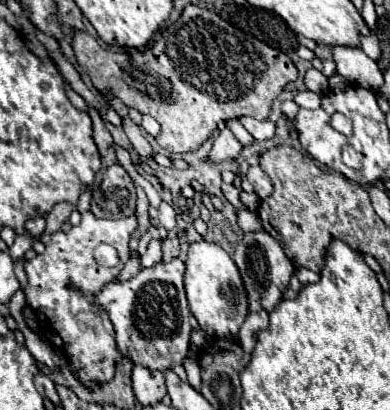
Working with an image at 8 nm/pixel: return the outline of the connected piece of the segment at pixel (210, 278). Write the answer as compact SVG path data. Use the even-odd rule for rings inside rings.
M208 241L190 243L186 253L184 287L192 315L210 337L234 339L238 335L240 325L248 315L248 297L238 267L220 245Z

